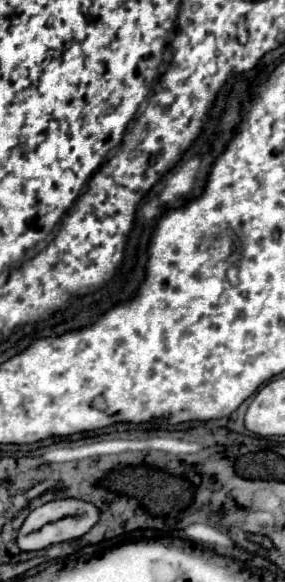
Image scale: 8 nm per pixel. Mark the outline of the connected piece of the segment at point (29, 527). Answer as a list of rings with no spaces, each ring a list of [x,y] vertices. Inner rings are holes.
[[[55,500],[55,502],[47,502],[39,508],[35,508],[25,524],[21,526],[19,530],[19,538],[17,538],[17,544],[21,550],[41,550],[41,548],[47,548],[51,544],[59,544],[59,542],[67,542],[67,540],[73,540],[73,538],[79,538],[83,536],[95,522],[99,520],[99,510],[89,504],[89,502],[83,502],[83,500]],[[45,516],[57,516],[57,520],[51,520],[51,522],[45,522]],[[59,516],[65,516],[65,518],[59,518]]]

